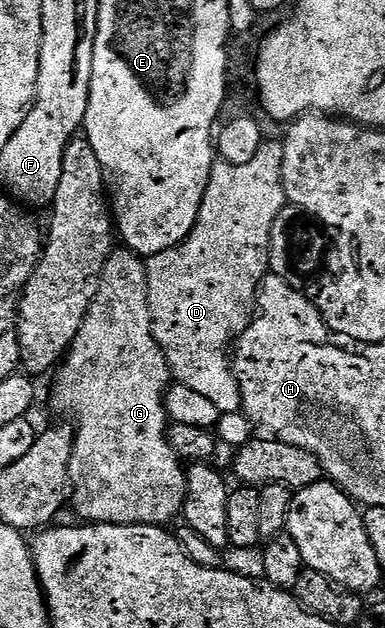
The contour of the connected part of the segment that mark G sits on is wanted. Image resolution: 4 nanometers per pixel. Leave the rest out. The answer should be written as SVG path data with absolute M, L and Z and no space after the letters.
M114 250L103 266L103 274L99 282L99 290L87 310L87 318L83 326L79 326L79 334L75 334L75 342L70 346L68 353L56 373L57 381L53 384L53 404L61 412L66 412L75 425L73 434L73 453L69 467L69 486L71 489L71 508L78 512L82 521L91 524L156 524L158 526L172 525L172 520L182 515L185 511L185 495L187 482L185 474L186 465L180 456L177 456L169 441L169 427L171 421L165 412L165 393L171 387L171 369L164 350L155 342L151 310L147 298L147 274L145 273L145 260L136 252L128 250Z

